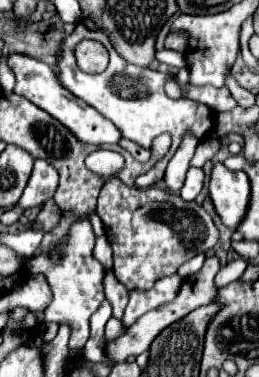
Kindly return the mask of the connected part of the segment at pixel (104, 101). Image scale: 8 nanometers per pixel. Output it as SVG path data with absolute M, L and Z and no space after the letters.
M82 19L76 29L62 41L60 45L60 53L58 53L58 63L56 63L56 69L58 69L58 79L60 79L60 85L64 89L68 89L74 97L82 99L84 103L88 103L90 107L94 107L96 111L100 111L106 119L110 119L122 133L122 137L126 139L132 139L134 143L138 143L140 147L144 149L150 149L150 143L156 135L160 133L170 133L172 135L172 147L170 147L170 153L158 163L158 167L152 169L152 173L144 173L140 175L134 185L136 187L152 187L156 185L162 177L164 177L164 169L170 161L170 157L176 153L178 145L182 142L182 135L184 131L192 131L196 133L198 139L204 139L206 133L212 129L212 109L208 109L206 105L202 103L196 103L196 101L188 101L188 99L170 99L166 93L164 93L164 83L166 83L166 77L164 73L158 73L158 71L152 71L148 67L142 67L140 71L132 71L130 65L116 53L116 49L110 45L110 63L106 67L106 71L98 73L98 75L90 75L90 73L84 73L78 69L76 61L74 61L74 45L80 43L82 39L96 39L100 41L102 45L110 45L108 41L108 35L98 29L90 19Z

